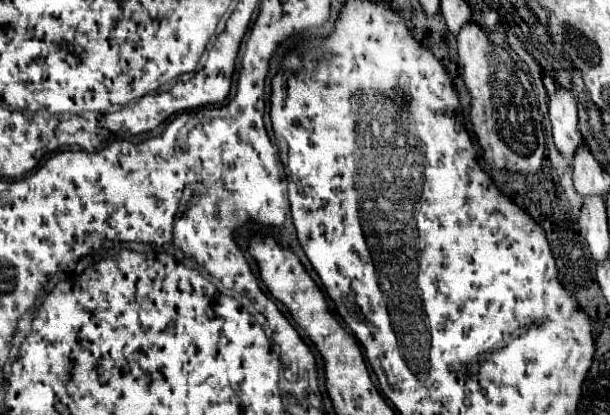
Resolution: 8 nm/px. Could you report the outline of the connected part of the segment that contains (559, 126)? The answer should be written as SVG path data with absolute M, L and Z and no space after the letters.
M556 87L556 93L550 95L550 121L554 145L558 153L566 159L566 163L572 165L576 149L582 145L582 137L578 133L576 99L570 91Z

